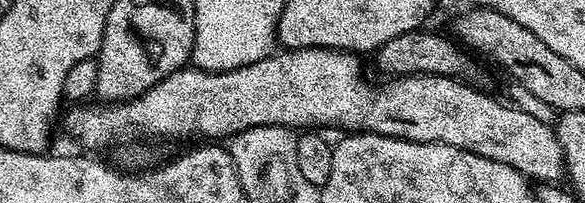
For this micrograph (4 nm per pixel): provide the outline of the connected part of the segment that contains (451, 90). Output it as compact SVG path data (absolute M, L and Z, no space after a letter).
M305 48L303 50L286 50L282 49L280 52L274 52L269 54L263 60L259 60L255 64L251 64L250 66L244 66L243 68L235 68L234 70L223 70L223 71L215 71L215 70L199 70L196 68L182 68L180 70L175 71L171 76L167 76L164 78L162 82L159 84L155 84L151 87L147 92L143 92L138 96L138 98L132 98L131 100L127 100L126 102L111 102L108 104L96 104L97 106L93 106L94 104L77 104L72 108L66 109L63 114L63 122L65 118L65 130L70 134L71 137L74 138L77 142L82 142L83 145L86 146L86 151L89 152L97 152L93 150L97 150L100 146L109 146L112 142L117 142L120 138L125 138L128 134L150 134L153 138L201 138L197 140L229 140L232 139L234 134L238 134L239 132L243 132L247 128L259 128L260 126L287 126L290 128L298 128L297 126L301 126L299 128L322 128L321 126L342 126L345 129L345 132L364 132L367 134L382 134L383 136L391 136L392 138L406 138L408 142L442 142L443 144L451 144L455 148L459 148L460 150L466 150L467 152L471 152L472 154L478 154L479 156L483 156L487 160L495 160L499 164L507 164L511 168L515 168L520 172L520 174L524 174L526 178L532 180L534 183L540 184L542 182L551 182L554 184L560 183L562 179L566 177L565 173L565 157L563 156L563 148L559 144L559 140L557 139L556 129L552 125L549 126L544 122L541 118L536 118L533 114L528 114L525 110L516 110L513 106L504 106L503 103L500 102L497 98L492 98L489 94L484 94L481 90L476 90L473 86L468 86L468 81L458 80L456 78L448 78L447 76L435 76L434 74L406 74L404 76L393 76L388 80L385 80L385 83L382 86L376 86L373 82L368 82L365 79L365 70L361 67L362 59L358 57L358 55L350 54L348 50L324 50L323 48Z

